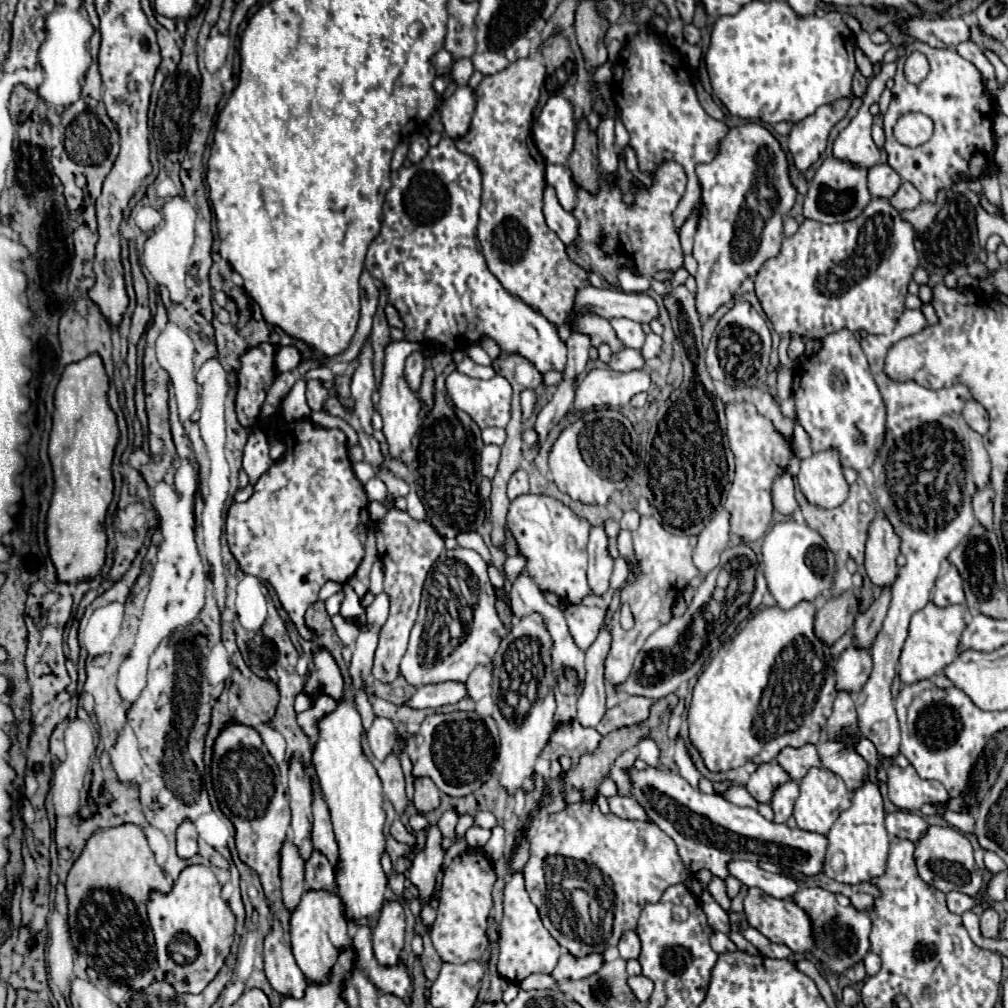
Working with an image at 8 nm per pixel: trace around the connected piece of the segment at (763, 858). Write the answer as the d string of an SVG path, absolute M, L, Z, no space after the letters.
M657 768L631 770L629 774L633 780L631 796L645 808L649 818L667 836L673 838L679 848L679 856L689 872L707 868L717 878L725 880L729 876L729 860L753 860L753 856L759 862L769 862L777 866L783 864L801 872L803 876L815 876L821 872L827 850L827 840L823 834L769 822L753 808L739 808L717 794L703 794L701 790L691 788L685 778L661 772Z

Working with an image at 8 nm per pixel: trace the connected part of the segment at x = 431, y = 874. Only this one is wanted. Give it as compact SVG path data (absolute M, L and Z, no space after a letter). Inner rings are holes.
M429 828L427 832L427 844L425 848L413 858L409 868L409 880L419 888L421 892L421 904L425 906L431 898L435 876L441 870L443 864L443 848L441 848L443 834L439 828Z

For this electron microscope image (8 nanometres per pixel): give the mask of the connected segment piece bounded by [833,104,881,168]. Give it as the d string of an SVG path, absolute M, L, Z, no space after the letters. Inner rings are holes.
M861 104L857 116L849 122L845 130L833 142L833 156L841 162L849 162L857 168L871 168L879 162L881 150L875 146L871 138L871 124L873 116L869 108Z

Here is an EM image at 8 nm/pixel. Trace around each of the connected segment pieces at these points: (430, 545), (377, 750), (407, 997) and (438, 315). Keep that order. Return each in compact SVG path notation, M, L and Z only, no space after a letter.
M389 510L387 516L381 522L377 522L375 534L379 558L385 570L385 592L391 598L391 612L387 622L379 630L379 644L375 650L371 674L375 680L389 684L399 676L399 662L407 652L407 640L417 618L417 608L427 572L439 558L439 554L445 550L445 544L439 532L429 522L417 522L407 512L399 510Z
M375 718L373 726L367 730L367 742L373 756L381 762L395 748L395 724L387 718Z
M359 926L353 936L353 946L357 950L357 962L361 966L361 972L383 992L389 992L397 998L401 998L405 1004L411 1004L413 994L413 982L409 978L407 966L403 962L397 962L395 966L383 966L375 960L373 948L371 948L371 928Z
M441 138L437 146L429 148L421 162L401 166L391 172L391 188L383 202L383 226L369 246L365 268L371 276L385 284L389 304L397 308L405 324L405 340L433 344L443 352L451 352L477 344L483 336L489 336L499 344L503 354L519 354L535 364L535 368L543 374L549 370L563 370L567 362L567 348L559 340L557 328L537 310L511 296L489 272L485 258L477 248L479 206L481 172L477 168L477 160L457 150L451 138Z

